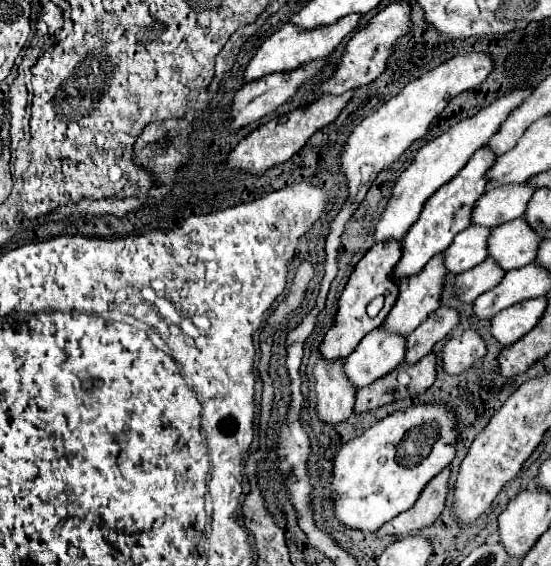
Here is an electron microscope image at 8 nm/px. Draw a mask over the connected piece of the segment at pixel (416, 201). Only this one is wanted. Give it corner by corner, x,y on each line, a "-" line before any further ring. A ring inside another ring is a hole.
525,87
525,89
515,89
505,93
503,97
495,99
489,107
481,109
477,115
463,119
459,123
455,123
449,131
445,131
443,135
439,135
437,139
433,139
431,143
423,145
419,149
419,153
415,155
413,163
401,173
401,177
397,179
395,187
393,187
393,197
387,203
387,209
383,213
383,217
379,219
377,227
375,227
375,239
377,241
387,241
387,239
403,239
405,233
409,231
409,227
417,221
423,203
447,181
451,181
463,167
465,163
471,159
471,155
481,149
483,145
489,143
489,139
501,129
501,125
505,123
505,119
511,115
513,109
517,109
529,95
533,93
533,87

